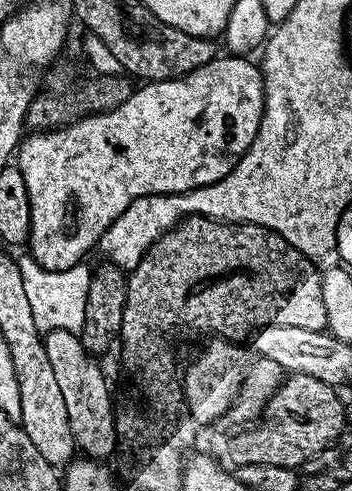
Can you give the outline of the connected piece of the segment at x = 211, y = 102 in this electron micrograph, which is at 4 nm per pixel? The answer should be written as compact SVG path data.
M220 54L215 60L198 66L198 70L185 76L179 76L173 80L149 80L141 83L132 91L130 98L114 110L96 112L93 116L83 116L75 124L66 124L63 128L36 130L25 135L18 145L18 166L22 170L22 178L26 178L26 194L30 198L30 234L26 248L31 256L46 270L66 270L70 266L81 263L85 259L84 255L91 248L95 249L99 245L104 231L124 213L126 206L130 206L130 202L143 196L174 196L195 188L205 188L226 178L226 174L230 174L230 170L234 170L234 166L238 166L240 159L250 150L264 117L264 74L250 61L248 56Z

